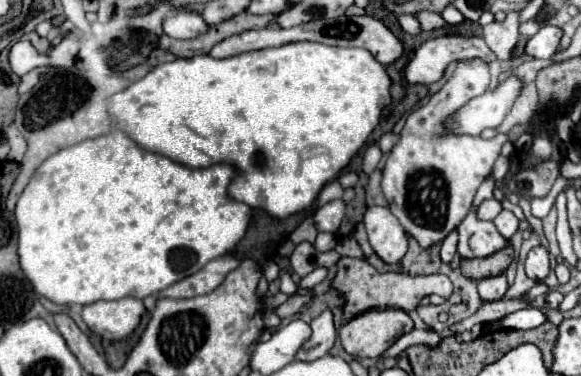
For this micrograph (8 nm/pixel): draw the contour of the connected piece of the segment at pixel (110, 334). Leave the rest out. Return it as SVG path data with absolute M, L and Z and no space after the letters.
M121 298L115 302L99 300L83 306L81 312L89 330L107 340L121 340L129 336L141 322L143 314L145 306L139 298Z

